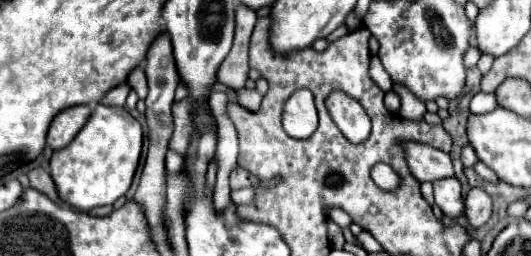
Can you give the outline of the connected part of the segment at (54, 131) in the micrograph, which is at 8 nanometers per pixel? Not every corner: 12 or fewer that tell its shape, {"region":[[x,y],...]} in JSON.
{"region":[[88,105],[60,111],[48,129],[54,151],[66,147],[84,127]]}

